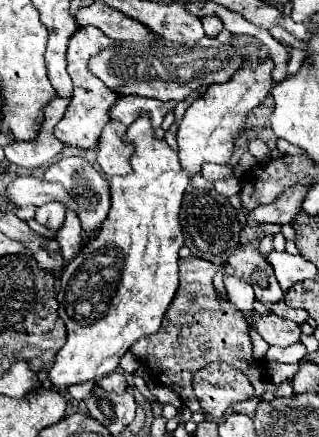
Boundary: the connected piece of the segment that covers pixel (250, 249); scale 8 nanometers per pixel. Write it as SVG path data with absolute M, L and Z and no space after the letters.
M260 239L242 243L240 249L228 257L228 263L234 267L236 277L240 277L242 281L254 287L258 301L274 303L282 299L284 291L276 283L272 265L268 263L266 253L258 251L258 245L260 245Z

